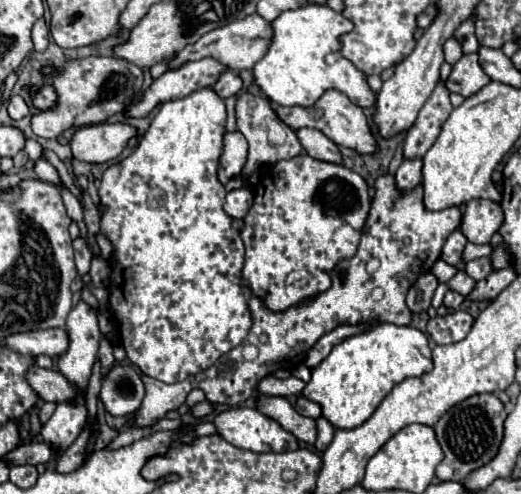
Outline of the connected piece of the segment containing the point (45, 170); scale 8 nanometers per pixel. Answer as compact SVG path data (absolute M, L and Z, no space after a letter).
M38 159L38 161L34 163L34 171L36 171L36 175L38 175L42 181L53 183L55 185L61 183L57 170L46 161L46 159Z

